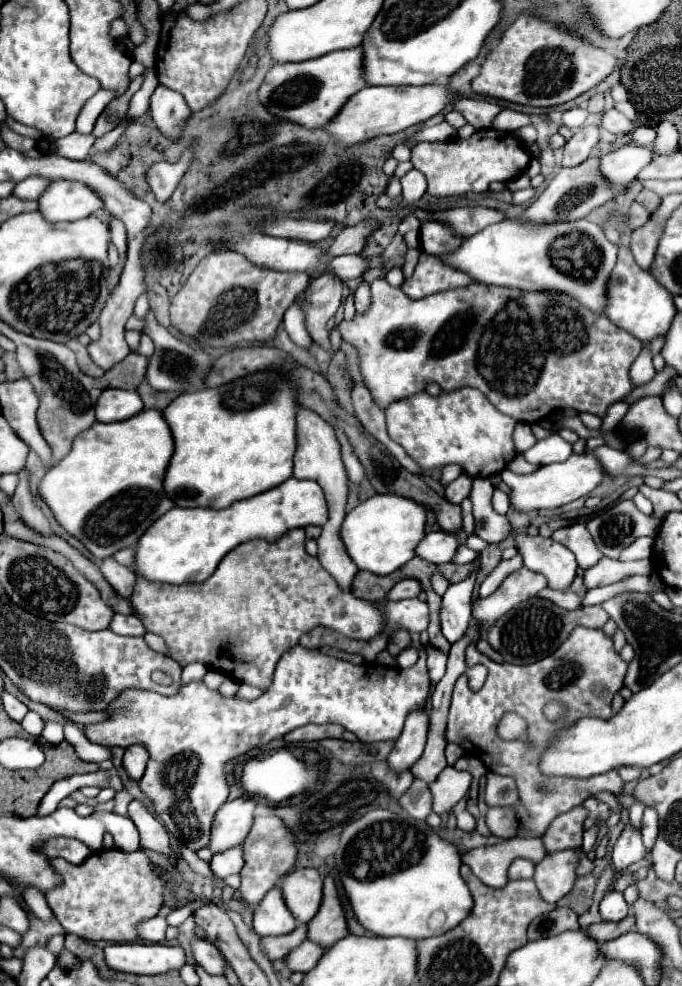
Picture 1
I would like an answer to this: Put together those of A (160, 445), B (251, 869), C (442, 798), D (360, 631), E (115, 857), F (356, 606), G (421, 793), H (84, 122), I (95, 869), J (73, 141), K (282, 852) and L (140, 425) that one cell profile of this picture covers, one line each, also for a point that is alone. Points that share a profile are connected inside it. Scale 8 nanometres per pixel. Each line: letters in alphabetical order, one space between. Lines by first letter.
A L
B K
C
D F
E I
G
H
J

